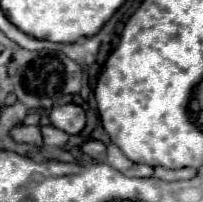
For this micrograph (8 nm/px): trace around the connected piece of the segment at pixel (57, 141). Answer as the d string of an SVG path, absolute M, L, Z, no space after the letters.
M52 125L42 127L42 137L44 137L44 145L46 147L64 147L68 141L68 135Z

